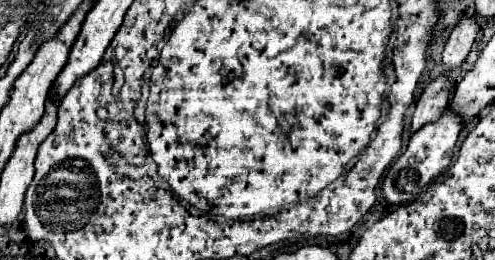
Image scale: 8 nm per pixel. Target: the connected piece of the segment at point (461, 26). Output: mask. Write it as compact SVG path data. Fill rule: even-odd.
M465 16L457 22L457 26L453 28L453 32L445 44L445 50L443 50L443 64L449 70L457 68L467 58L477 32L479 32L479 24L475 18Z

